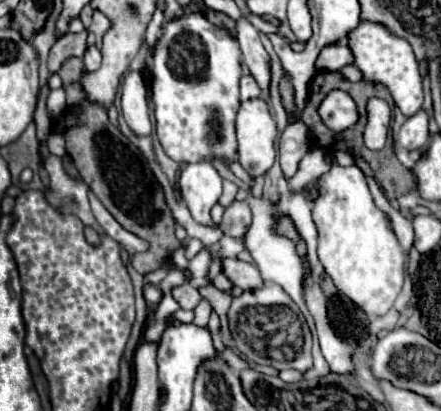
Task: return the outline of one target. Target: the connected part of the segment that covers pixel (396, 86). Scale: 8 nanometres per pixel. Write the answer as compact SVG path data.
M361 20L357 28L353 28L347 34L347 46L353 52L353 66L359 68L365 82L383 82L383 86L389 90L391 98L395 100L397 108L409 118L417 110L421 110L423 104L423 76L419 72L419 62L413 54L411 44L395 36L387 26L379 22Z

